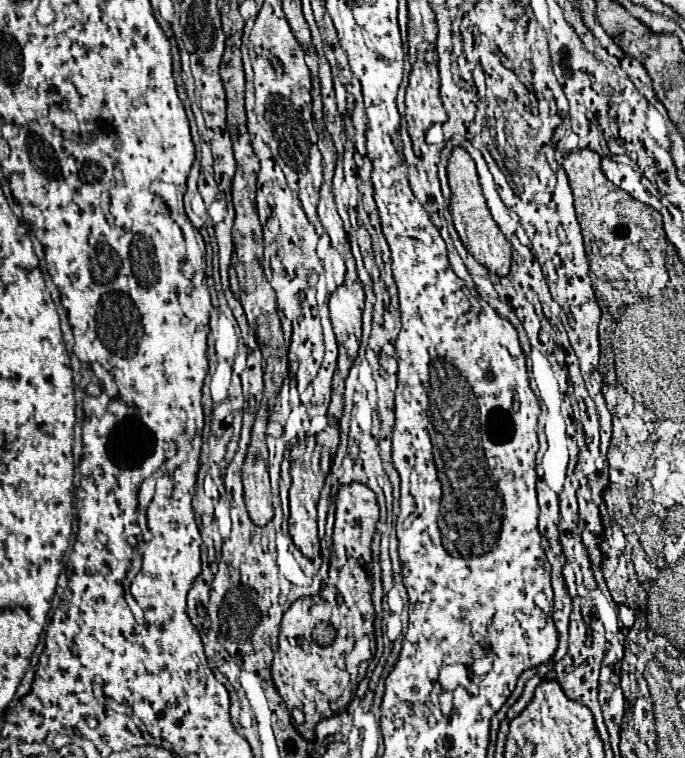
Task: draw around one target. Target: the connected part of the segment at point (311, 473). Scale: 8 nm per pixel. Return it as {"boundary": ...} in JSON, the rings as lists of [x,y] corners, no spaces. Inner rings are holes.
{"boundary":[[[305,435],[297,441],[297,445],[291,447],[291,489],[289,489],[289,503],[291,503],[291,515],[289,515],[289,535],[293,543],[301,549],[301,553],[309,559],[319,555],[319,537],[317,537],[317,501],[319,491],[323,487],[325,475],[319,469],[319,445],[313,435]]]}

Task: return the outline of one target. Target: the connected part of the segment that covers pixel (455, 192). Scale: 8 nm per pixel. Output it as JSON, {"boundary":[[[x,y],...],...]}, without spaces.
{"boundary":[[[461,147],[453,149],[453,153],[449,157],[449,165],[447,165],[447,175],[449,175],[449,185],[451,185],[451,215],[453,215],[453,223],[455,223],[459,237],[463,239],[467,251],[479,263],[483,263],[491,273],[505,277],[511,267],[511,243],[499,231],[497,223],[493,221],[493,217],[485,205],[475,161],[471,159],[471,155],[465,149],[461,149]]]}

